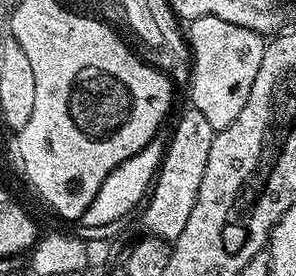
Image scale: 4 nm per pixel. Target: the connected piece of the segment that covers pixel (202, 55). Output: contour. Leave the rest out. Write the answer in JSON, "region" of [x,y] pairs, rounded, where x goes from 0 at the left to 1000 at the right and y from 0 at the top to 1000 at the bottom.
{"region":[[[682,58],[632,83],[628,149],[642,170],[645,380],[696,420],[720,478],[791,449],[804,406],[831,391],[872,246],[885,246],[895,127],[736,72],[736,58]]]}

